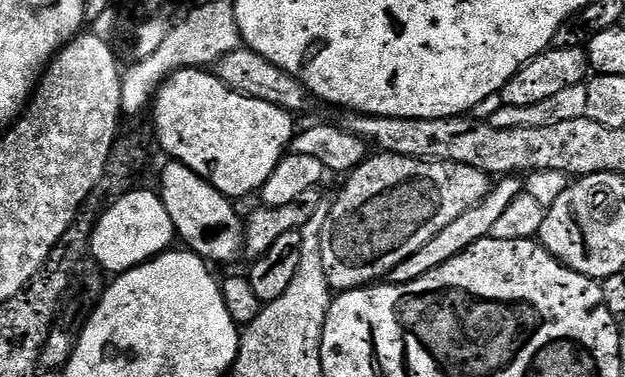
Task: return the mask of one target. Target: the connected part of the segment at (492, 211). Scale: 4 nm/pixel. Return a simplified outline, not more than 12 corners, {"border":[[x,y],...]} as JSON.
{"border":[[499,176],[476,207],[452,219],[388,275],[412,283],[490,236],[523,191]]}

